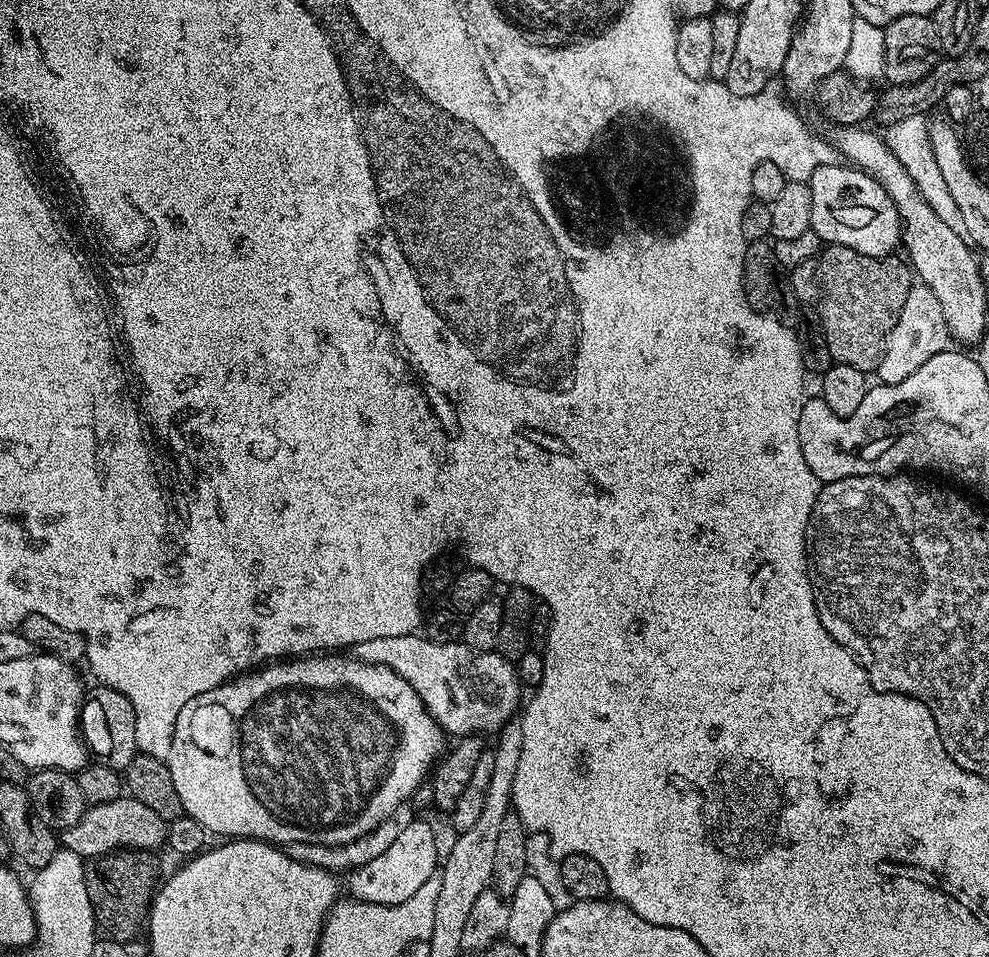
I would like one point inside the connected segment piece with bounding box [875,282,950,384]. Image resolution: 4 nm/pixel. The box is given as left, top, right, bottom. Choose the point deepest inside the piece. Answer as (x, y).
(921, 331)

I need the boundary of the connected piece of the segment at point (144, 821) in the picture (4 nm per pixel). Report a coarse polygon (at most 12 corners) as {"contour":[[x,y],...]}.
{"contour":[[122,794],[85,807],[63,847],[85,858],[159,849],[168,824]]}

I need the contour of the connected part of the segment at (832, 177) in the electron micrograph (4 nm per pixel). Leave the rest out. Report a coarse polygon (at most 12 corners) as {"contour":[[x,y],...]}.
{"contour":[[837,162],[807,186],[825,245],[890,256],[896,203],[874,177]]}

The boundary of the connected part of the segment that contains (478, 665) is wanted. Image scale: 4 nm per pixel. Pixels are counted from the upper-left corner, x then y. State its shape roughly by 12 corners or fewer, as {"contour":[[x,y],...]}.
{"contour":[[420,634],[354,656],[415,690],[452,738],[499,733],[522,685],[511,661]]}

